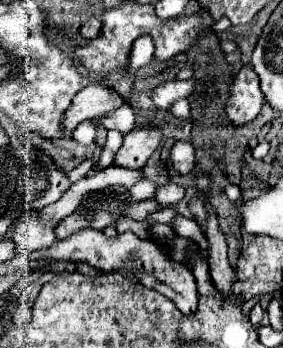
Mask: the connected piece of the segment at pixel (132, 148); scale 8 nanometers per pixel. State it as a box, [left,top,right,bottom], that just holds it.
[110,128,162,170]

